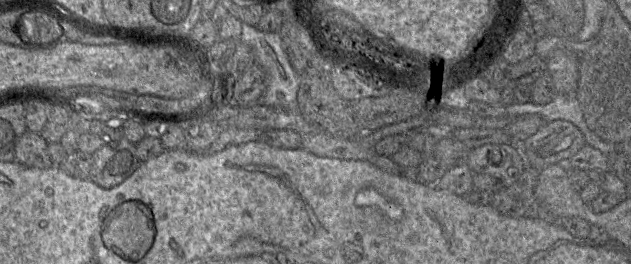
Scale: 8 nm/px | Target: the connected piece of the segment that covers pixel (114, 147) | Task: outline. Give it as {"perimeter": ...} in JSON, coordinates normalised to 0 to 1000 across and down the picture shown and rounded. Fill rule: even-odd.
{"perimeter":[[[198,515],[187,538],[168,538],[146,591],[141,678],[163,712],[189,701],[222,625],[214,545]]]}

